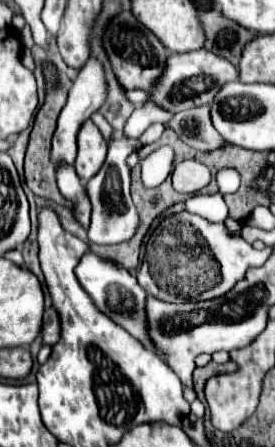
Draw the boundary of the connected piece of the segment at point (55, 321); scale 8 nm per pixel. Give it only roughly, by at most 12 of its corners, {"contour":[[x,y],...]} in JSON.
{"contour":[[55,307],[45,309],[43,343],[55,345],[61,321]]}

